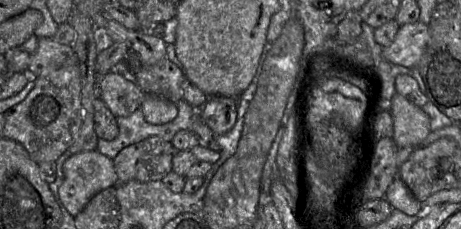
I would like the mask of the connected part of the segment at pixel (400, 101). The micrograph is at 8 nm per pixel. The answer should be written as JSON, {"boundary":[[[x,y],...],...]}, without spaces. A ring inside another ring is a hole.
{"boundary":[[[399,93],[392,98],[390,112],[393,139],[399,148],[419,145],[431,132],[428,114]]]}

